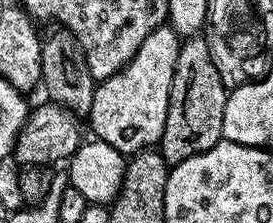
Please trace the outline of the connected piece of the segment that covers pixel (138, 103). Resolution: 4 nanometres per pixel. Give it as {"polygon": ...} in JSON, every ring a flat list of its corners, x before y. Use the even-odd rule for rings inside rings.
{"polygon":[[163,26,152,30,144,42,140,42,140,48,123,68,116,74,112,74,108,79,101,81,95,87,92,98,92,110,88,117,88,123,95,137,108,146,116,146,124,154,144,152,153,149,161,141,164,134,164,126,168,118,168,102,170,101,170,91,172,90,172,78,176,70,176,58,180,47,180,37,173,28]]}

